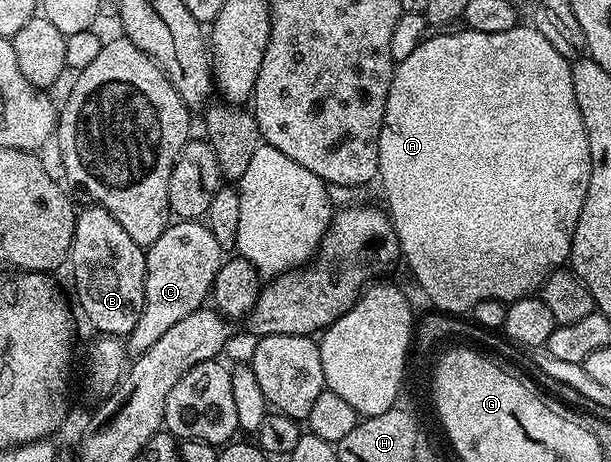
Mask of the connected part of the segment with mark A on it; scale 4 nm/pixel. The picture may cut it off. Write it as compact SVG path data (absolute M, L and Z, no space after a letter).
M520 23L509 31L497 31L497 35L485 35L472 29L467 29L461 35L441 35L436 32L428 36L409 55L409 59L398 62L395 66L395 74L389 83L389 99L385 103L385 119L381 127L379 136L379 176L377 185L383 188L383 197L387 200L385 204L386 212L391 219L391 225L395 229L395 234L399 240L399 252L402 260L407 260L407 265L411 268L411 273L415 276L415 281L427 292L427 297L432 301L436 310L450 315L466 314L474 305L482 301L501 301L510 303L518 301L521 297L532 296L536 291L542 290L545 279L556 269L566 266L571 256L571 244L573 243L573 231L577 227L577 219L581 219L581 207L585 207L585 195L589 191L589 175L591 174L591 152L589 151L589 135L585 131L585 119L581 119L581 107L577 107L577 95L573 91L573 75L571 74L571 62L566 61L558 51L556 51L547 40L545 35L541 35L534 27L525 27Z

